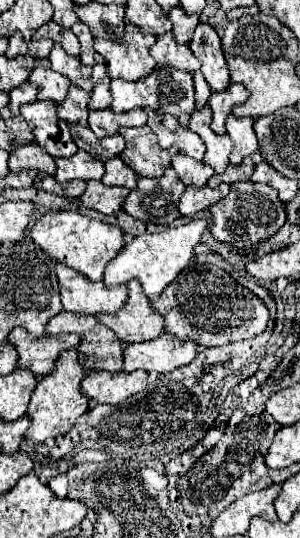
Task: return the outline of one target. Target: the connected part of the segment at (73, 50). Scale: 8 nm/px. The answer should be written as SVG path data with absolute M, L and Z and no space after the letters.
M48 22L48 24L40 26L40 28L34 32L32 40L40 40L40 38L44 38L44 36L50 38L50 40L54 40L56 44L62 44L62 48L64 48L70 56L78 56L78 54L80 54L80 42L78 42L78 38L72 34L72 30L62 28L62 26L58 26L56 22Z

